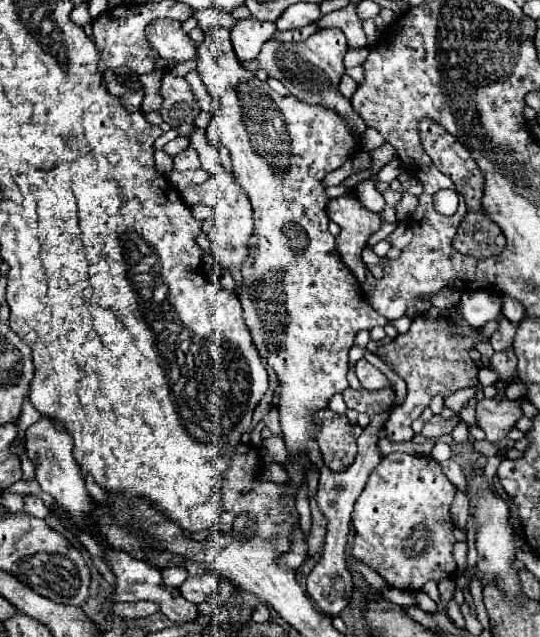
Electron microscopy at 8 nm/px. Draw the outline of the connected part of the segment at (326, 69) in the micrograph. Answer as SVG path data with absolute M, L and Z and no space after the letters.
M322 28L318 30L314 36L310 36L308 40L302 42L278 42L278 40L270 40L262 46L260 54L250 60L250 62L242 62L242 66L250 72L256 70L264 70L270 78L280 80L294 98L298 98L300 102L308 102L308 104L318 104L324 108L334 110L340 118L346 120L348 128L354 130L354 134L358 138L362 138L366 124L362 122L362 118L352 110L352 104L348 98L344 98L338 92L338 84L344 76L344 54L348 50L346 44L346 36L342 30L338 28Z

